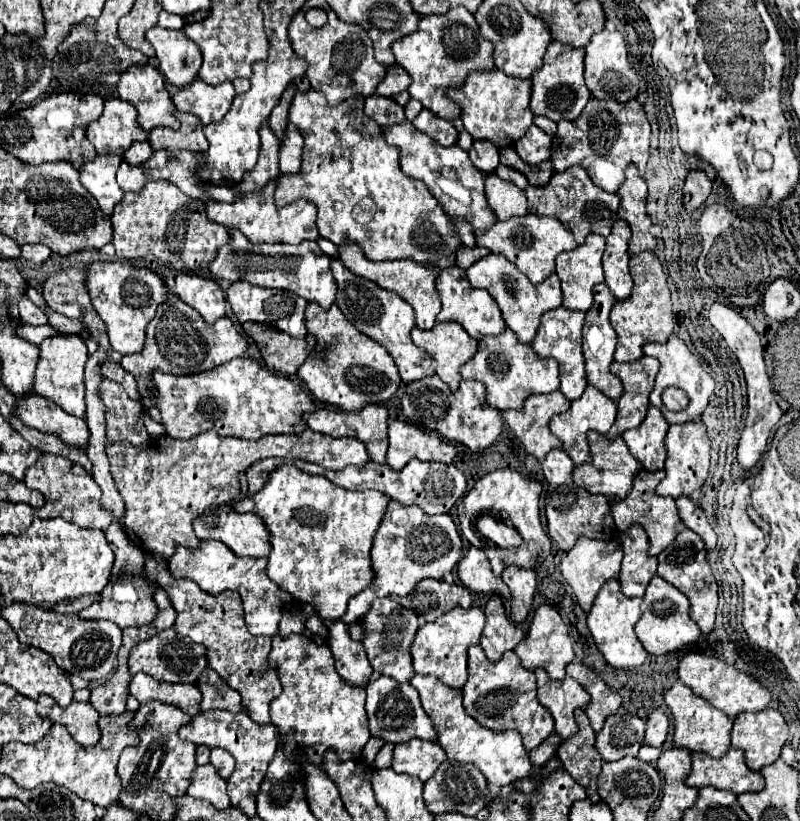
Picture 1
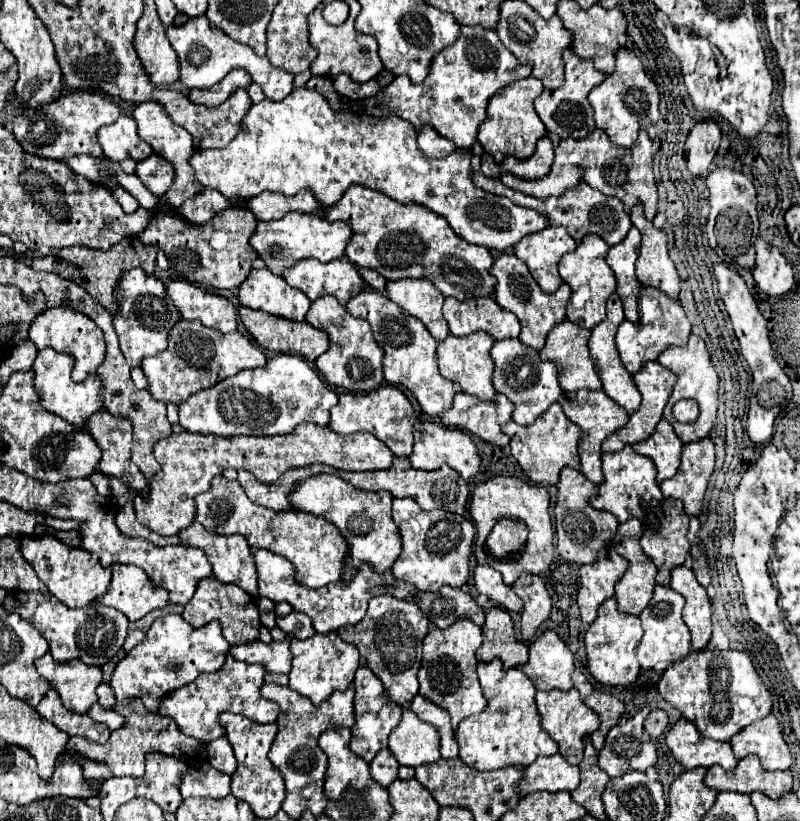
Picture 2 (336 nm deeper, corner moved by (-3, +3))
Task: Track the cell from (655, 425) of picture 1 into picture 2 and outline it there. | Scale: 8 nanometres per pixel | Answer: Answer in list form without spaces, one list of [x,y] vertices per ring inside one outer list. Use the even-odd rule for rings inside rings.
[[[660,420],[654,434],[644,440],[644,442],[638,442],[634,444],[632,448],[642,454],[642,456],[648,456],[654,460],[656,464],[656,470],[658,470],[658,476],[656,480],[658,482],[664,482],[668,478],[672,478],[676,472],[678,472],[678,466],[680,466],[680,454],[682,454],[682,442],[680,438],[676,438],[676,432],[672,430],[670,422],[668,420]]]

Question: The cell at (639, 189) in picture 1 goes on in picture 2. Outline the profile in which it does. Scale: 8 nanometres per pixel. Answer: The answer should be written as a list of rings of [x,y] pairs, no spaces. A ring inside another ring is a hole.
[[[636,206],[630,214],[632,224],[642,232],[642,248],[636,260],[636,276],[642,286],[656,288],[664,292],[668,298],[678,300],[680,294],[680,276],[674,262],[668,256],[666,234],[650,220],[646,220],[640,206]]]

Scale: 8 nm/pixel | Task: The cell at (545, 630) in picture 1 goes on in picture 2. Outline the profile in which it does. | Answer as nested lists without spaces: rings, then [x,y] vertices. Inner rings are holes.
[[[554,630],[544,632],[530,644],[530,660],[520,666],[520,670],[532,680],[536,690],[562,690],[568,692],[572,688],[572,672],[574,658],[568,646],[560,640]]]

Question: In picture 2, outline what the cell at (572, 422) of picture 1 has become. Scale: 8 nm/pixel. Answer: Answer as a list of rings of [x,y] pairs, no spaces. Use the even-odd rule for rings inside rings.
[[[578,390],[578,392],[564,392],[558,402],[564,408],[564,414],[568,414],[568,418],[578,424],[582,428],[582,438],[578,444],[578,454],[580,454],[580,462],[582,462],[582,474],[594,482],[600,484],[604,482],[604,474],[602,474],[602,452],[600,452],[600,444],[604,438],[612,436],[614,432],[618,432],[626,422],[628,422],[628,412],[624,408],[620,408],[612,398],[608,398],[604,394],[604,390]]]

